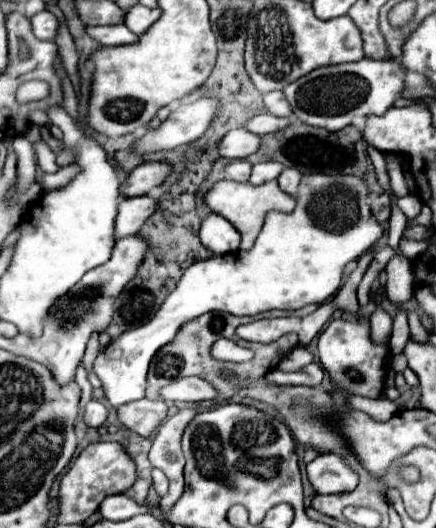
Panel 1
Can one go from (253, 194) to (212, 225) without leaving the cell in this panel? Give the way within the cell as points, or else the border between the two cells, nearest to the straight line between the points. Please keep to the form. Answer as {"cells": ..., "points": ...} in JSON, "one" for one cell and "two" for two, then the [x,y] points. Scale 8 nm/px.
{"cells":"two","points":[[213,212],[221,215],[236,227],[241,235],[239,250]]}

